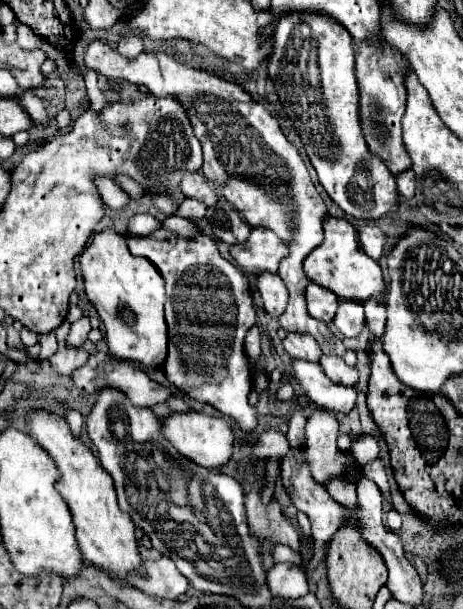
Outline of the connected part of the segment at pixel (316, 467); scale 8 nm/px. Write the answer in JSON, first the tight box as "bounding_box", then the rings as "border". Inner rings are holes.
{"bounding_box":[306,412,346,484],"border":[[[314,412],[306,422],[306,462],[316,482],[324,484],[330,476],[344,476],[346,456],[336,446],[338,422],[328,412]]]}

